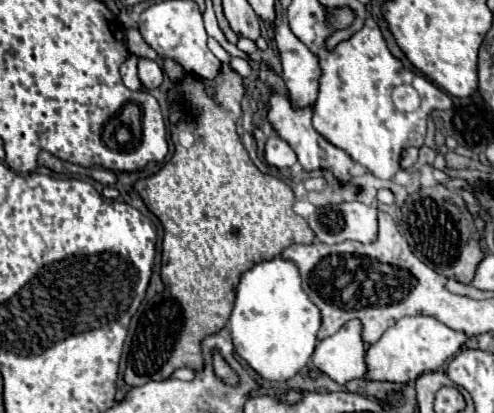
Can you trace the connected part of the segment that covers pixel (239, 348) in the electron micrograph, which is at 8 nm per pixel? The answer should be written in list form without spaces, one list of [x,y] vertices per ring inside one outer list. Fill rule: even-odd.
[[[276,255],[274,259],[256,263],[240,275],[228,329],[236,353],[264,379],[286,381],[306,367],[316,347],[320,323],[320,309],[304,293],[300,271],[294,261]]]

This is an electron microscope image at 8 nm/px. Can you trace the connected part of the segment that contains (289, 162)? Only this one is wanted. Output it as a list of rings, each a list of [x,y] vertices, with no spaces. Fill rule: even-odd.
[[[270,137],[266,141],[266,149],[264,149],[266,161],[278,169],[284,167],[292,167],[296,163],[296,153],[292,151],[292,147],[288,143],[284,143],[280,137]]]

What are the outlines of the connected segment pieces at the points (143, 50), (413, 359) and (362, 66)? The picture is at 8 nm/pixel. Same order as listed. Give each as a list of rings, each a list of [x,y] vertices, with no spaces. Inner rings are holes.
[[[126,29],[126,39],[128,39],[128,51],[136,57],[146,57],[146,59],[158,59],[156,51],[152,51],[152,47],[148,47],[142,39],[142,35],[138,33],[138,29]]]
[[[404,317],[396,325],[392,325],[380,341],[372,343],[366,349],[364,361],[366,361],[366,375],[368,381],[390,381],[390,383],[408,383],[418,379],[422,373],[430,373],[442,367],[442,363],[448,357],[454,357],[462,343],[466,341],[466,335],[460,331],[448,329],[444,323],[432,317]]]
[[[372,17],[364,21],[360,31],[320,57],[320,71],[320,91],[312,105],[314,129],[378,179],[392,179],[400,169],[402,151],[424,143],[432,111],[452,108],[452,99],[443,90],[432,85],[426,77],[406,69],[402,61],[390,53]],[[398,85],[412,85],[418,91],[422,103],[416,111],[402,113],[394,107],[390,95]]]

